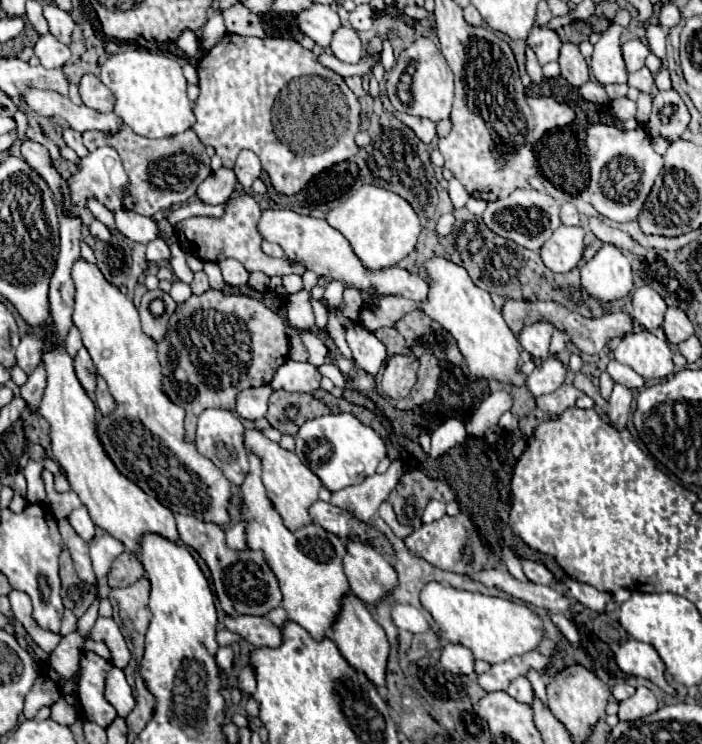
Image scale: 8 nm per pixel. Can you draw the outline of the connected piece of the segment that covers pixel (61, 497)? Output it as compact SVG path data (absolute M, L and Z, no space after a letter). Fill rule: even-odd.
M42 469L42 481L44 481L44 487L46 487L46 503L48 509L52 509L52 515L56 519L62 519L62 517L68 517L74 509L82 507L82 501L76 497L74 491L68 491L68 493L58 493L54 491L54 475L48 471L48 469Z

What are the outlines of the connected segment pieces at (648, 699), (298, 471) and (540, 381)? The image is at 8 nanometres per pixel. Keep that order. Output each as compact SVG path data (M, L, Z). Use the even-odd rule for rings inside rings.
M638 687L636 693L624 701L620 701L618 717L620 721L636 721L658 709L658 701L648 687Z
M246 429L244 431L244 445L250 453L260 457L260 461L262 461L262 483L268 491L268 499L272 501L274 509L280 513L284 525L294 531L306 523L312 523L312 519L308 515L308 507L318 499L318 487L322 487L320 479L296 457L294 451L282 449L278 443L270 441L258 429Z
M550 357L550 359L542 361L532 371L532 375L528 375L526 387L528 387L530 395L540 397L540 395L546 395L546 393L556 391L564 383L564 375L566 375L564 365L556 357Z

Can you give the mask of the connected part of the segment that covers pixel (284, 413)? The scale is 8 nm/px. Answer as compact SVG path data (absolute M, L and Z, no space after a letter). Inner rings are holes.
M274 391L268 401L266 419L280 433L296 435L296 427L304 425L310 417L324 413L328 413L328 409L308 393Z

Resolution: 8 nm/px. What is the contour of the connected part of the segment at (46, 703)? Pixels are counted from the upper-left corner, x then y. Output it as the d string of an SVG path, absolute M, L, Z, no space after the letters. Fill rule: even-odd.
M38 675L34 687L30 689L30 693L26 697L24 715L28 719L32 719L38 713L38 709L50 707L58 697L60 697L60 691L58 691L56 683L54 681L48 681L48 677L44 677L44 675Z

